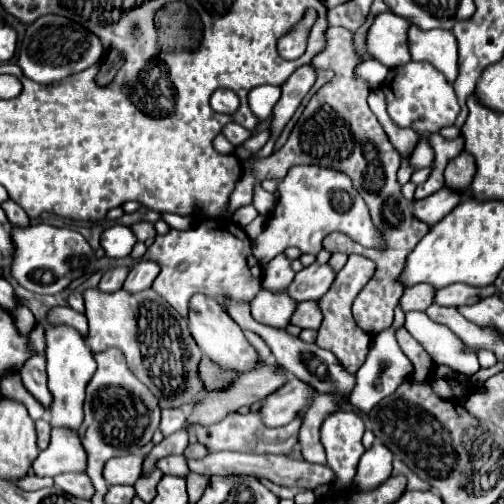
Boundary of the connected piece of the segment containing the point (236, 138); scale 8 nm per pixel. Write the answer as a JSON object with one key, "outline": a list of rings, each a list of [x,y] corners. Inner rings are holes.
{"outline":[[[228,123],[224,129],[222,129],[222,133],[224,133],[224,137],[232,143],[232,145],[242,145],[252,133],[246,129],[246,127],[242,127],[242,125],[238,125],[238,123]]]}

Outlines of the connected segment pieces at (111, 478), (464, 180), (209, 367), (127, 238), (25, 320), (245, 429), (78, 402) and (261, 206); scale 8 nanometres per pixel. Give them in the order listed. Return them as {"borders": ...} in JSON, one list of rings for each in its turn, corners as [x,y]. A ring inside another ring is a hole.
{"borders":[[[[124,455],[110,459],[104,467],[104,479],[108,485],[134,485],[142,475],[144,457]]],[[[462,151],[456,159],[452,159],[448,163],[448,167],[444,171],[444,179],[446,179],[448,187],[458,189],[458,191],[468,191],[468,187],[474,179],[474,173],[476,173],[476,165],[474,165],[472,155]]],[[[204,357],[200,361],[200,375],[204,375],[204,393],[208,393],[208,391],[220,391],[220,389],[228,387],[228,383],[232,383],[232,379],[238,375],[238,371],[228,373]]],[[[112,225],[108,229],[104,229],[102,233],[102,249],[106,251],[106,257],[112,259],[122,259],[128,257],[132,247],[136,245],[136,235],[132,235],[132,229],[126,225]]],[[[20,305],[20,307],[12,313],[12,319],[16,321],[16,329],[20,331],[20,335],[28,335],[28,331],[32,331],[34,325],[36,325],[36,319],[34,319],[32,311],[30,311],[28,307],[24,307],[24,305]]],[[[232,411],[232,415],[226,415],[220,423],[212,425],[212,427],[200,427],[196,425],[196,437],[200,443],[204,443],[210,453],[214,451],[242,451],[242,453],[290,453],[294,449],[294,445],[298,443],[298,429],[300,429],[302,417],[294,419],[288,425],[282,427],[264,427],[264,421],[260,419],[260,413],[246,413],[240,415],[236,411]]],[[[46,325],[46,357],[48,357],[48,389],[52,393],[52,407],[48,407],[48,423],[52,427],[64,427],[74,433],[78,433],[80,423],[84,421],[84,395],[86,395],[86,385],[90,383],[94,371],[96,371],[96,361],[92,357],[90,347],[82,339],[82,335],[66,325],[50,327]]],[[[256,183],[252,204],[260,215],[268,216],[276,206],[276,198],[273,194],[262,189],[260,183]]]]}

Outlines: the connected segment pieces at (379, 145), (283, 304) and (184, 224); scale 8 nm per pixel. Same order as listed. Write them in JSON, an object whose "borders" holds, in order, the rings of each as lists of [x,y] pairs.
{"borders":[[[[330,27],[326,33],[326,47],[312,59],[314,64],[326,64],[336,75],[330,83],[326,83],[306,105],[302,117],[298,119],[296,127],[292,129],[286,145],[278,151],[274,151],[268,159],[248,159],[242,161],[246,169],[254,169],[256,177],[260,181],[274,179],[282,181],[290,167],[294,165],[320,165],[330,169],[344,171],[352,181],[356,191],[364,197],[364,201],[370,207],[372,221],[378,229],[384,231],[384,237],[388,241],[386,251],[376,249],[364,249],[360,243],[348,239],[344,233],[330,233],[324,239],[324,249],[330,253],[342,251],[346,255],[360,253],[376,263],[376,273],[368,281],[368,285],[358,293],[352,313],[356,323],[376,335],[384,329],[388,329],[394,321],[394,307],[400,301],[400,295],[406,287],[398,283],[400,271],[404,271],[406,257],[412,253],[416,243],[428,233],[430,225],[422,223],[412,215],[412,205],[402,197],[402,185],[396,179],[396,171],[400,167],[400,153],[392,147],[388,141],[388,135],[380,127],[378,119],[370,111],[366,97],[370,93],[370,85],[356,77],[354,69],[360,65],[358,51],[354,47],[354,33],[344,27]]],[[[260,289],[256,299],[252,299],[252,315],[256,321],[270,327],[286,327],[290,323],[292,313],[296,311],[296,301],[288,295],[288,291],[272,293],[268,289]]],[[[162,215],[162,219],[174,229],[188,229],[194,225],[194,217],[180,217],[180,215]]]]}

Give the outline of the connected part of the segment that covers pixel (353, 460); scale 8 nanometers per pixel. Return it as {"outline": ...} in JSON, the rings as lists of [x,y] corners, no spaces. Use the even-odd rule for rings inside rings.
{"outline":[[[338,411],[322,425],[322,445],[326,449],[328,467],[336,475],[336,485],[350,487],[358,461],[364,453],[362,435],[364,421],[352,411]]]}

